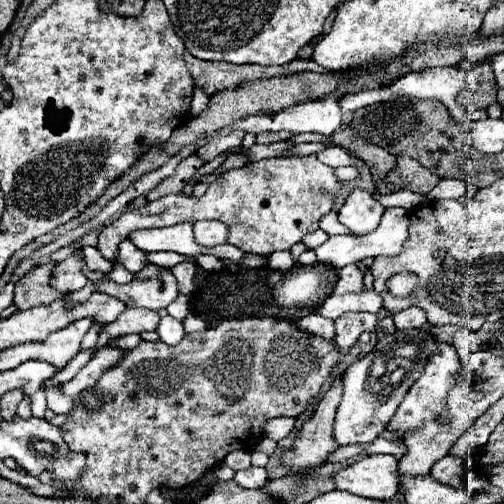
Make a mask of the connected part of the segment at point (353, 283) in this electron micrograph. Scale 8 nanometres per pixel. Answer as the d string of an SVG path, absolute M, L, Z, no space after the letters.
M349 264L339 270L337 284L333 288L333 294L351 294L363 290L363 274L355 264Z

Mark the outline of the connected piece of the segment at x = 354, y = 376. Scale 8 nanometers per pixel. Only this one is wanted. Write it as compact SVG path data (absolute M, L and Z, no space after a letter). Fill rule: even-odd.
M425 324L421 328L397 330L395 334L381 338L365 358L353 362L345 370L343 400L337 408L333 430L339 446L369 442L383 434L385 424L393 418L409 388L423 374L427 360L437 352L437 344L437 338L431 334L431 324Z

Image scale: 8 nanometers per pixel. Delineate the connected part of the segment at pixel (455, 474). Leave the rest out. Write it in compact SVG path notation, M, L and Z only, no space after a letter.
M445 456L441 460L435 462L435 466L431 468L431 476L437 482L443 482L445 486L461 486L463 484L463 460L457 456Z

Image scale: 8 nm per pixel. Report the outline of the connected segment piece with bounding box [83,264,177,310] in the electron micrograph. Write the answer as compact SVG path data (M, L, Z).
M83 264L83 274L87 280L93 280L99 284L99 292L105 292L109 296L119 298L127 306L139 306L139 308L149 308L149 310L161 310L167 308L175 298L177 298L177 280L171 274L161 276L161 280L133 280L129 284L115 284L115 282L105 282L103 272L89 272Z

